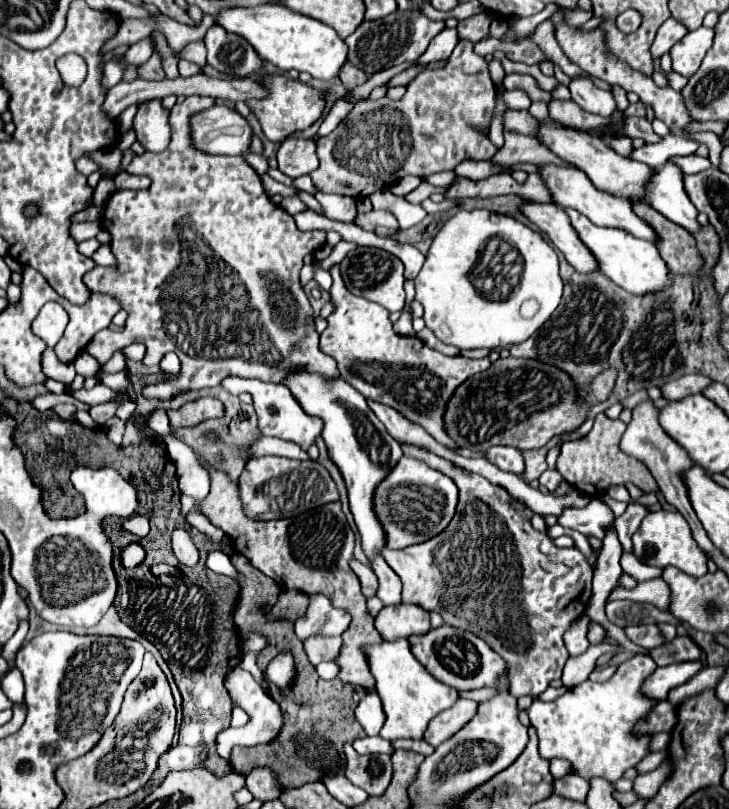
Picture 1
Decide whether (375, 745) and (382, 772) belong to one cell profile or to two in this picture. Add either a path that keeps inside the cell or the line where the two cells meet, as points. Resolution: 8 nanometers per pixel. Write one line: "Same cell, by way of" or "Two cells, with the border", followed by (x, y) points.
Two cells, with the border (367, 755), (391, 755)

